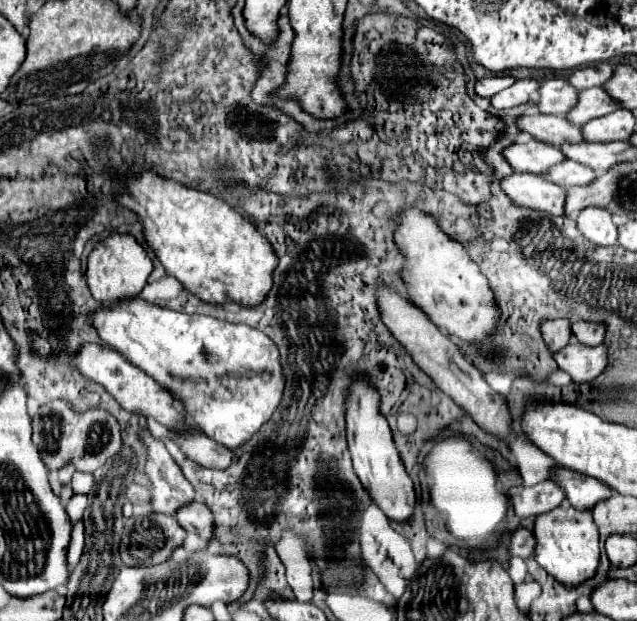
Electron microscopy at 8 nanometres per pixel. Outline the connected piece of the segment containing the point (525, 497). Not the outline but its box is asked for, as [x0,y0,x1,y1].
[508,479,564,519]

